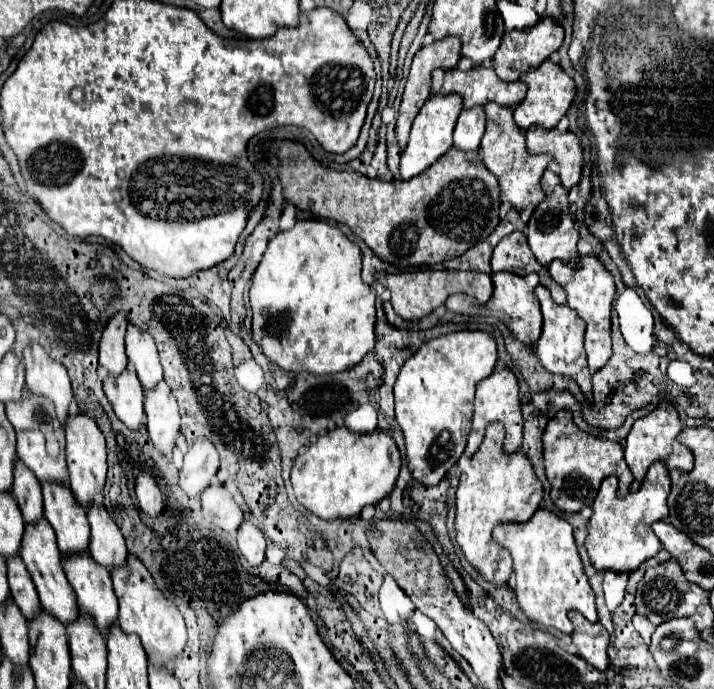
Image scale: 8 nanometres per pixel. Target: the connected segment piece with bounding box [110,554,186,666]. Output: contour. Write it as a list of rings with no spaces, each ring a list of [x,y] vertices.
[[[128,554],[126,564],[114,566],[110,570],[114,580],[114,592],[120,602],[118,624],[126,634],[138,634],[146,654],[150,656],[152,664],[156,666],[172,666],[174,658],[184,650],[186,644],[186,624],[174,602],[170,602],[160,588],[156,586],[152,574],[146,566],[134,556]]]

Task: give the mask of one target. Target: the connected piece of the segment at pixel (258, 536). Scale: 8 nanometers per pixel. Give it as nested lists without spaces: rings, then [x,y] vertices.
[[[244,520],[238,528],[238,548],[252,566],[260,566],[264,562],[264,534],[248,520]]]

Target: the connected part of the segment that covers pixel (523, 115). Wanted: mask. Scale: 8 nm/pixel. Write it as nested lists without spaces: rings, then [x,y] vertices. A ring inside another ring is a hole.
[[[550,58],[544,60],[540,68],[522,74],[520,80],[528,84],[528,96],[514,110],[516,124],[522,130],[528,130],[534,124],[542,124],[544,128],[554,128],[560,122],[560,118],[566,114],[566,110],[570,108],[570,104],[576,96],[574,80],[564,72],[564,68],[560,64],[554,64]]]

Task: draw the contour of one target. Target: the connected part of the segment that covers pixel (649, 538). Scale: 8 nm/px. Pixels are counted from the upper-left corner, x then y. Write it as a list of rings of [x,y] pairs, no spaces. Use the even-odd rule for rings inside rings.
[[[654,462],[640,486],[638,492],[630,492],[624,498],[618,498],[618,478],[604,478],[598,496],[594,500],[594,514],[590,518],[590,532],[586,538],[586,548],[590,560],[596,568],[612,568],[616,572],[632,572],[644,560],[658,554],[662,548],[660,540],[652,532],[652,522],[658,522],[668,516],[666,498],[670,494],[670,474],[664,462]]]

